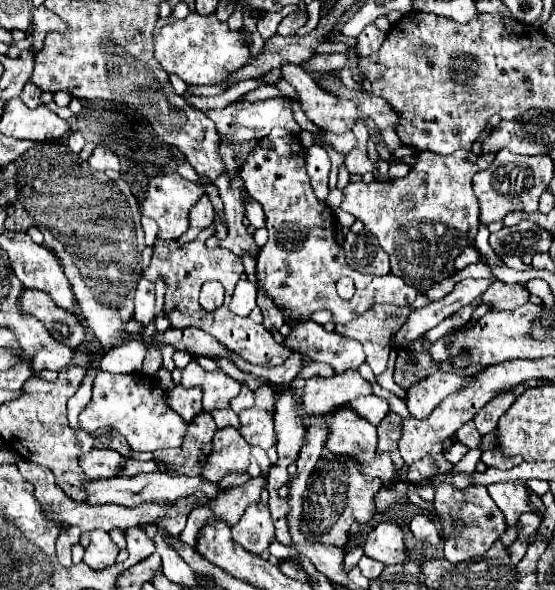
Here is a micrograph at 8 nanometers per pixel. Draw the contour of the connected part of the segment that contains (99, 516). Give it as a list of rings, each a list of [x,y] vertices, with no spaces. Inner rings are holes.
[[[20,460],[16,464],[22,472],[22,476],[34,484],[36,488],[36,498],[42,502],[44,510],[54,518],[58,520],[60,524],[70,524],[70,526],[78,526],[82,532],[88,532],[88,530],[106,530],[110,532],[112,528],[120,528],[120,530],[126,530],[126,528],[132,528],[132,526],[140,526],[140,524],[156,524],[158,520],[170,516],[188,516],[190,510],[192,510],[192,504],[194,504],[194,498],[184,498],[180,502],[176,502],[176,506],[166,506],[164,502],[146,502],[146,504],[140,504],[140,506],[134,506],[134,508],[122,508],[122,506],[90,506],[86,502],[76,502],[72,498],[68,498],[62,488],[54,482],[54,474],[50,470],[44,470],[28,460]]]

